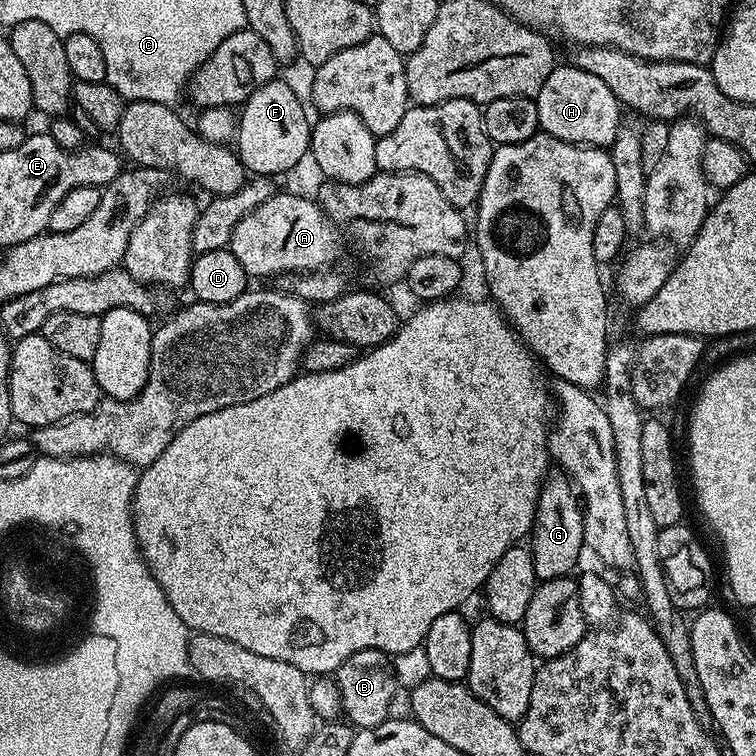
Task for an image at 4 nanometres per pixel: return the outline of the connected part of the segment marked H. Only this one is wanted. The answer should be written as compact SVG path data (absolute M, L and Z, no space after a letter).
M575 66L553 68L550 78L542 82L542 90L534 99L538 106L540 132L562 142L608 150L622 126L622 106L618 98L610 94L610 86L594 78L594 74L586 74L586 70Z

